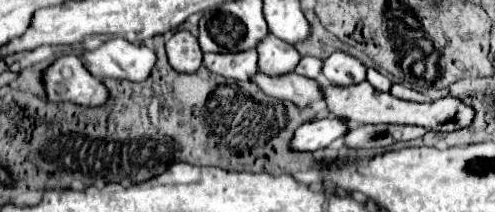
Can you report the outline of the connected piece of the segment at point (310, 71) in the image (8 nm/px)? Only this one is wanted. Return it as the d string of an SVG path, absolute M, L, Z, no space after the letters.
M305 56L305 58L301 58L301 62L295 68L295 72L301 74L301 76L307 76L307 78L315 78L317 80L321 76L321 64L323 64L323 60Z

